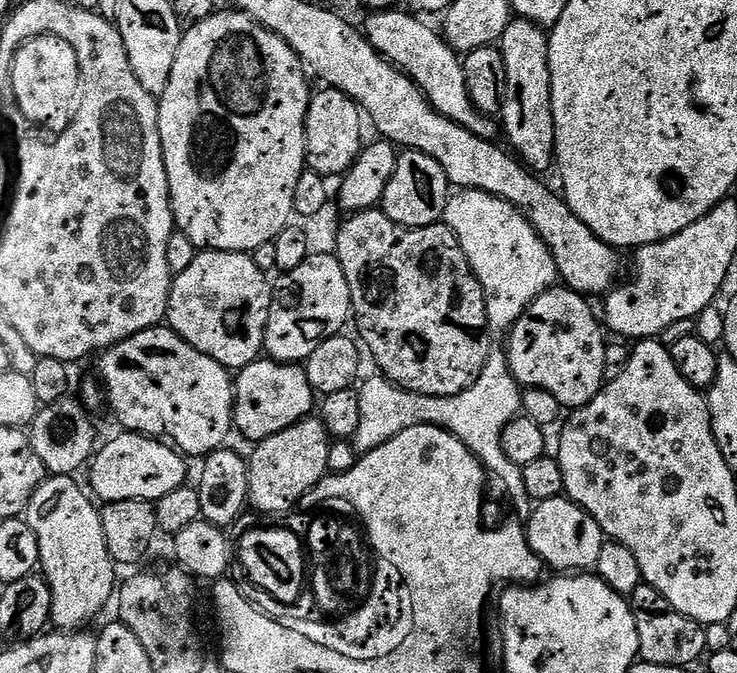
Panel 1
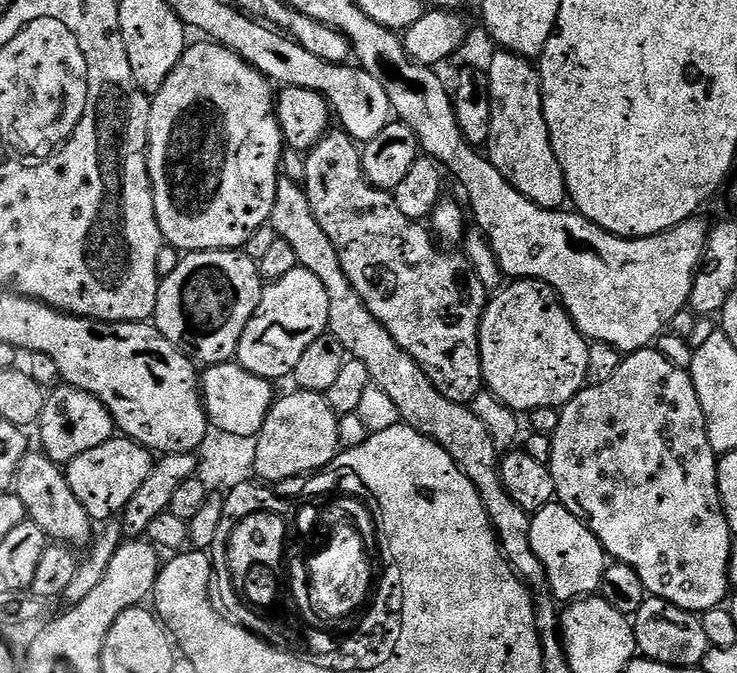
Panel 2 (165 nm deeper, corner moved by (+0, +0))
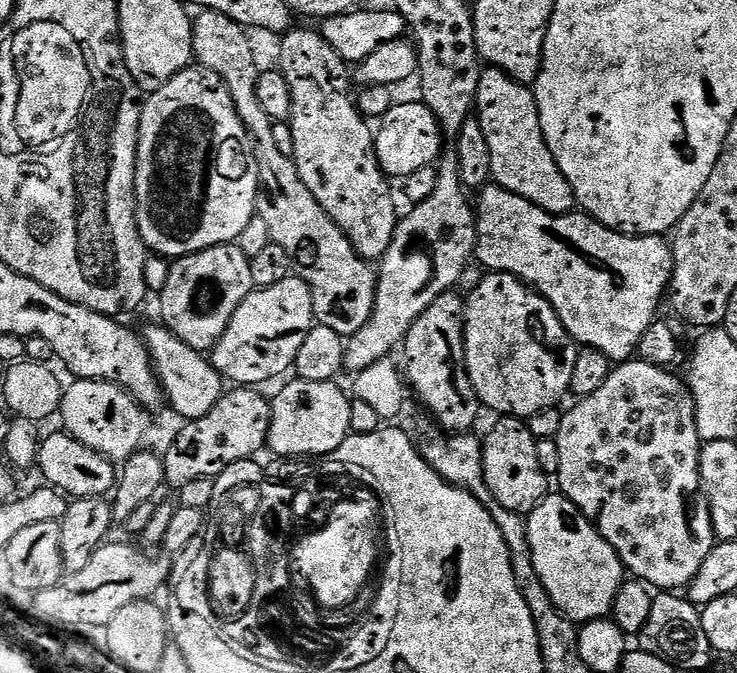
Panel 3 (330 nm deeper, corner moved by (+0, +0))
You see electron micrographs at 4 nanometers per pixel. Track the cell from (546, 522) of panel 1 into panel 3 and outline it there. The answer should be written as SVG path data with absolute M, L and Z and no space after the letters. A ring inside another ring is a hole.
M562 494L545 496L533 512L527 513L526 519L534 570L538 570L538 578L542 586L546 586L546 594L550 594L554 606L580 626L605 619L626 579L624 563L610 542L606 542L595 524Z

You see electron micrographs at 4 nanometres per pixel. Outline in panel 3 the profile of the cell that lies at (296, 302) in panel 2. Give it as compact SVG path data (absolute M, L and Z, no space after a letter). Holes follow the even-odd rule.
M293 274L286 278L286 282L278 282L275 286L255 289L234 310L234 318L226 326L226 334L213 346L210 353L210 363L218 375L225 381L236 386L264 386L267 380L276 380L283 372L293 371L298 349L302 342L306 342L306 334L312 329L314 317L312 315L312 295L310 286L299 276Z

